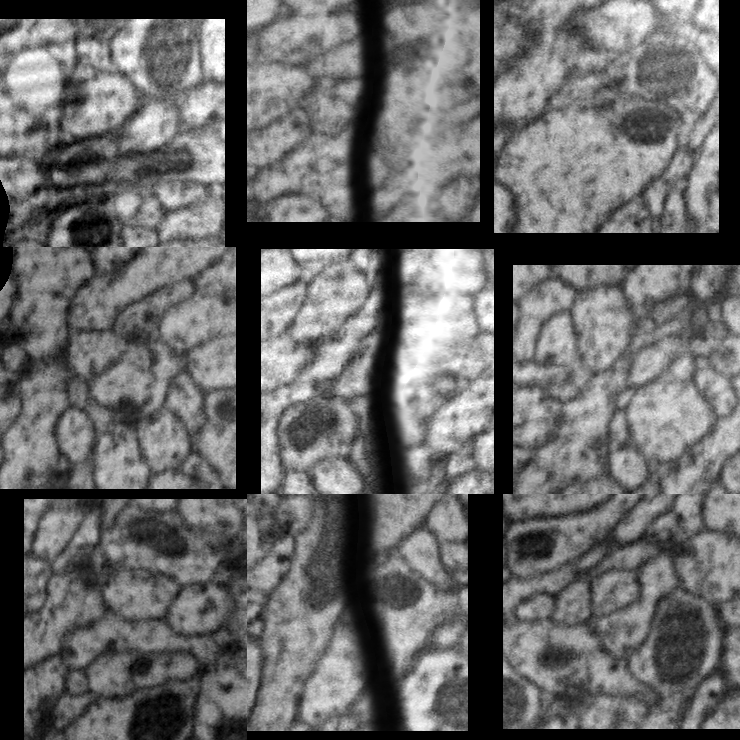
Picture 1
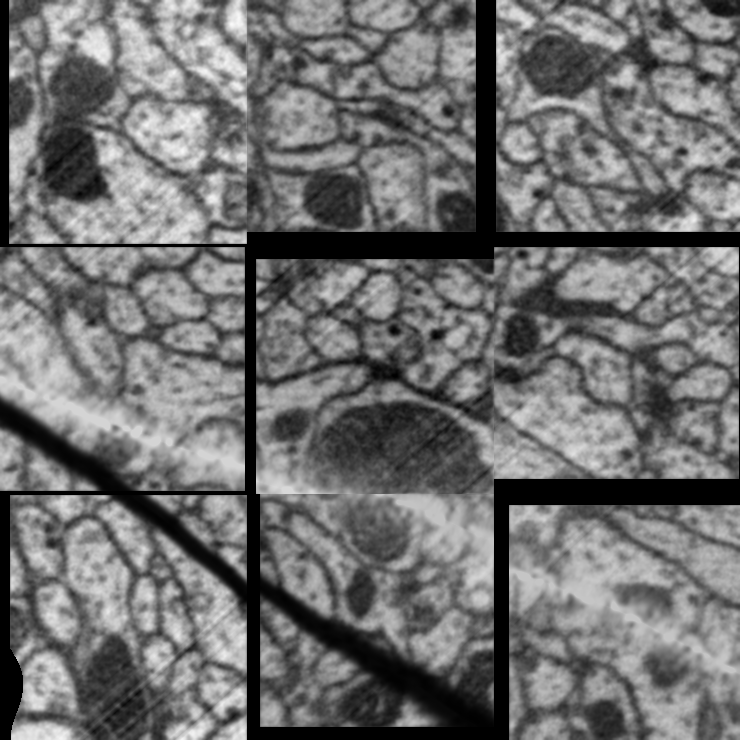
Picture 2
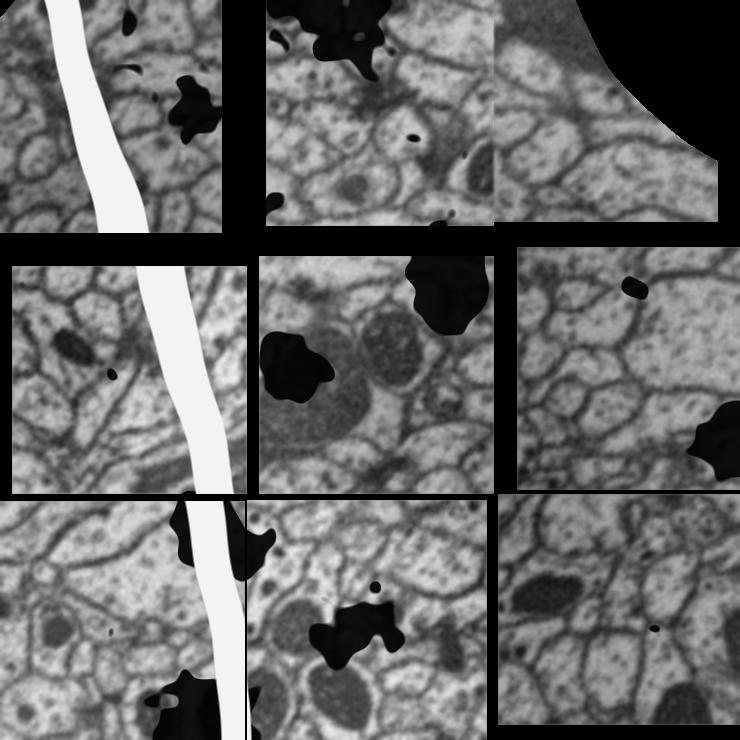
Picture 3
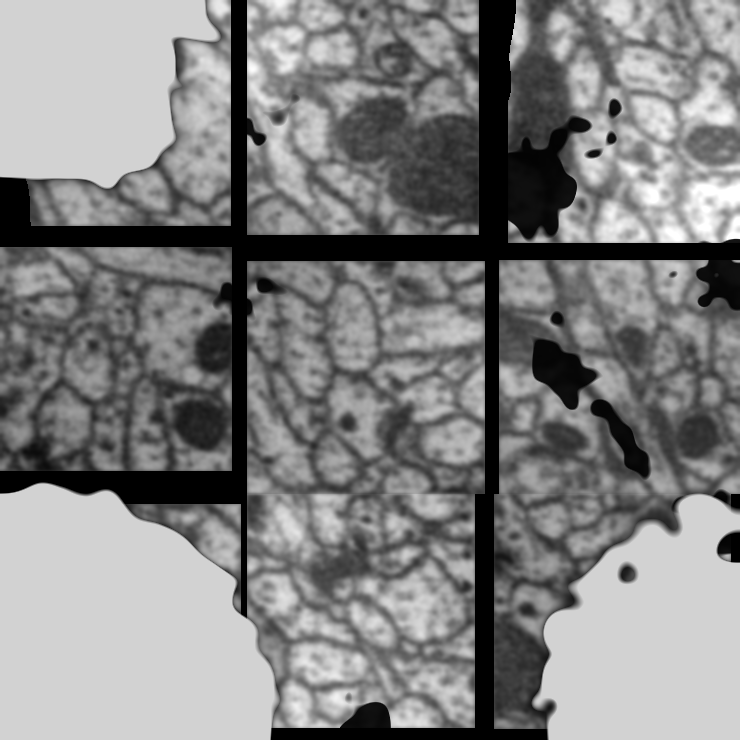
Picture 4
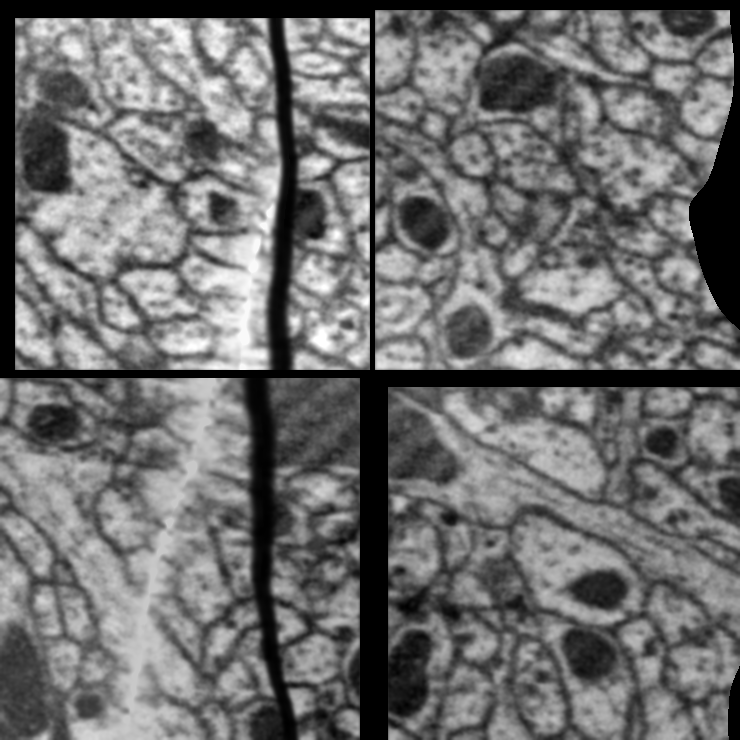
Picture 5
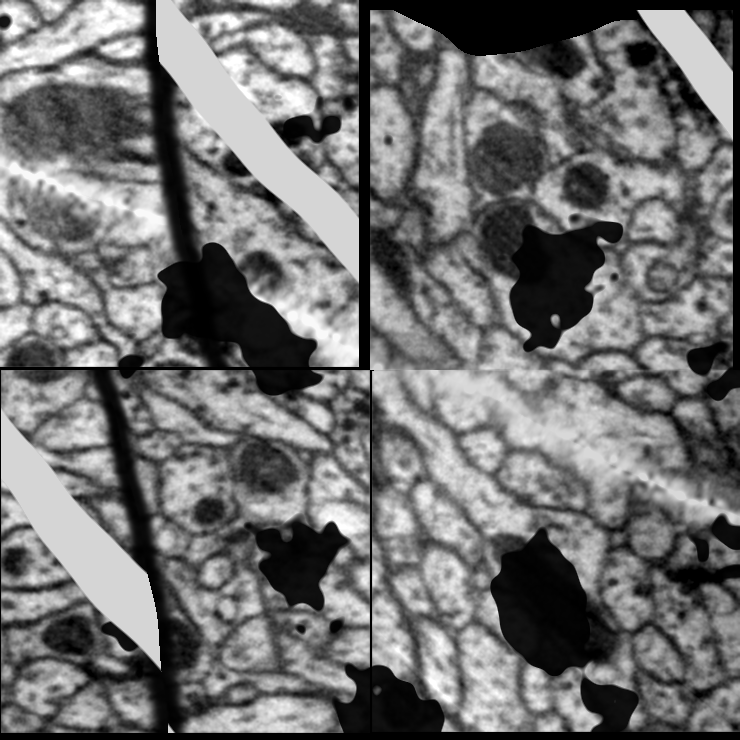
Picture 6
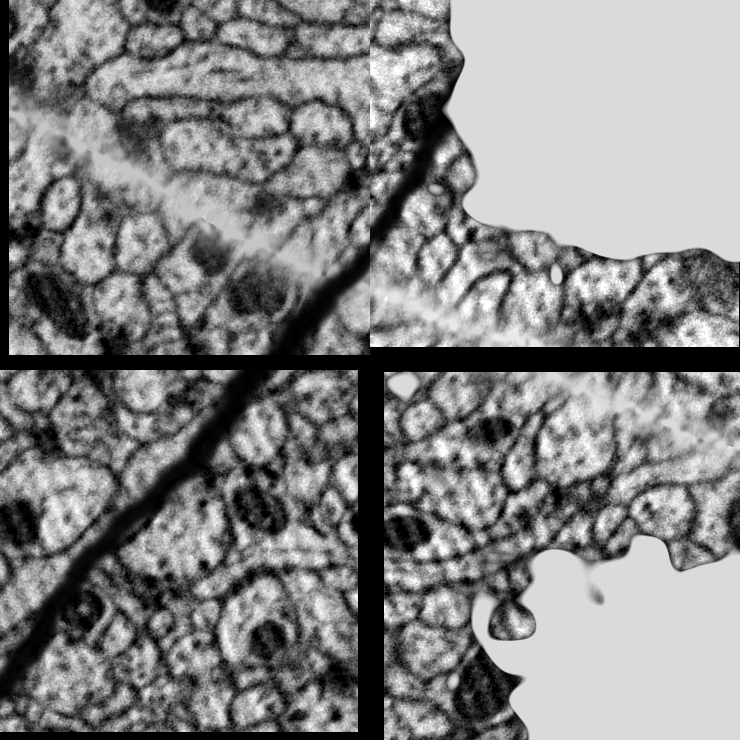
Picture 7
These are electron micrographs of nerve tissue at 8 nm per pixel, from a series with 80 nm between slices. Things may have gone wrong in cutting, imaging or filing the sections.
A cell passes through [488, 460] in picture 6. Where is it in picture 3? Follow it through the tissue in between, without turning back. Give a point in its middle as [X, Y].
[503, 129]

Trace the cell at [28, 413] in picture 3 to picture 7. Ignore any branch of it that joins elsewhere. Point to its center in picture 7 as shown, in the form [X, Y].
[35, 391]

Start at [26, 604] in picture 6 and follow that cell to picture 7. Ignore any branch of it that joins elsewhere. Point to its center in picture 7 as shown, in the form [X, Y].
[516, 473]

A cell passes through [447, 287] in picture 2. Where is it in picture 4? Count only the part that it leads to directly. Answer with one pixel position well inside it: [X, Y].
[551, 520]

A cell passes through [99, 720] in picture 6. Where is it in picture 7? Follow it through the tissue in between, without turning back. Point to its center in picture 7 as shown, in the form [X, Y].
[421, 419]

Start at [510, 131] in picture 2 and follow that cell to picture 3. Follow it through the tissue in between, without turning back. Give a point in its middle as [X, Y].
[409, 679]

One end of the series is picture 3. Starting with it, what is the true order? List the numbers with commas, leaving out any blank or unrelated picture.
3, 4, 1, 7, 5, 2, 6

